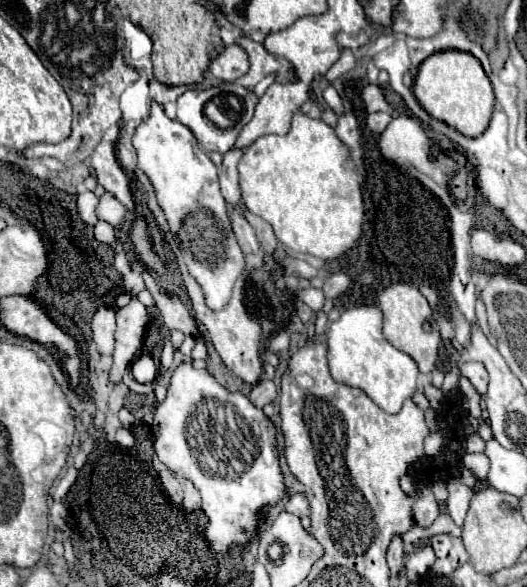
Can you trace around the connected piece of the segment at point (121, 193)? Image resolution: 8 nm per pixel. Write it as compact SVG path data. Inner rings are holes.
M100 141L90 157L90 165L96 173L96 179L98 183L114 193L118 197L120 203L126 205L128 211L134 209L134 201L132 201L132 195L130 195L130 187L128 187L128 179L116 159L116 153L114 153L114 143L110 141Z

